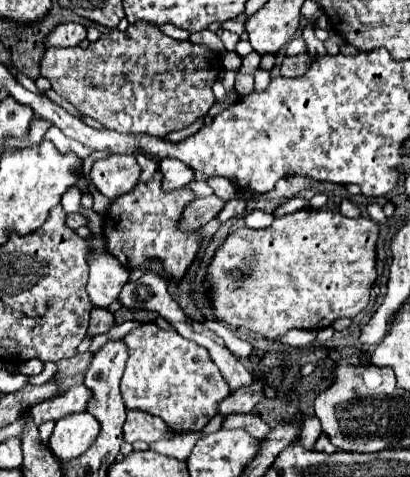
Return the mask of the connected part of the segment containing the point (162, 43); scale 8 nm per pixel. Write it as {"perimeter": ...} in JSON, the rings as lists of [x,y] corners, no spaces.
{"perimeter":[[[144,21],[128,25],[126,31],[115,29],[104,33],[86,49],[80,45],[48,47],[40,63],[40,73],[52,83],[52,89],[70,101],[80,113],[100,121],[106,129],[120,133],[148,133],[156,137],[180,131],[208,113],[216,101],[212,95],[212,85],[220,71],[220,57],[210,49],[192,45],[190,41],[172,39],[164,35],[156,25],[144,25]]]}

